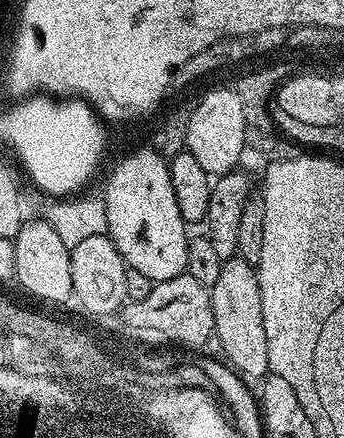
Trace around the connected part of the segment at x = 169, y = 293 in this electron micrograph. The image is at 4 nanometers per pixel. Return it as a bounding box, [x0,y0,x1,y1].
[121,273,214,347]

